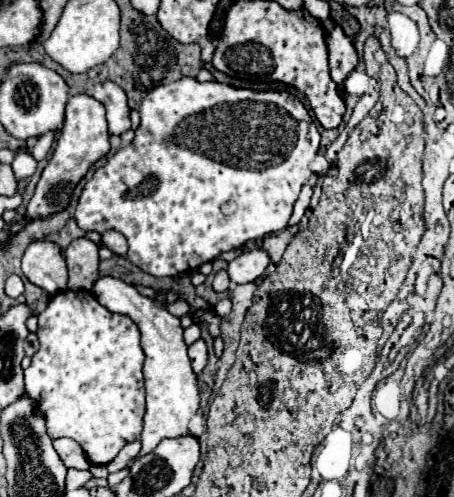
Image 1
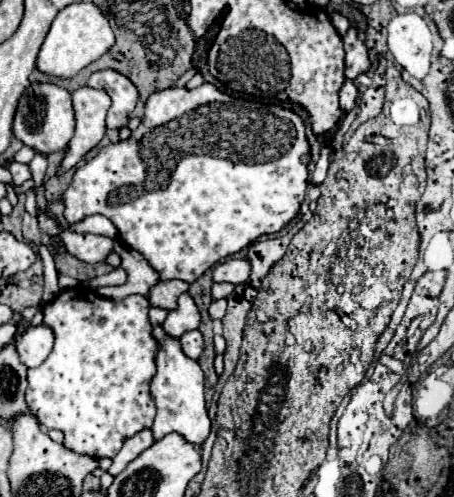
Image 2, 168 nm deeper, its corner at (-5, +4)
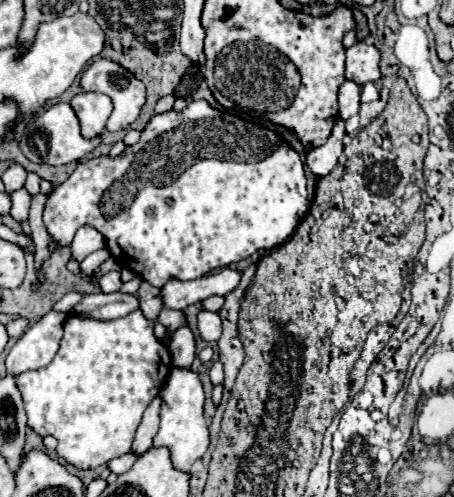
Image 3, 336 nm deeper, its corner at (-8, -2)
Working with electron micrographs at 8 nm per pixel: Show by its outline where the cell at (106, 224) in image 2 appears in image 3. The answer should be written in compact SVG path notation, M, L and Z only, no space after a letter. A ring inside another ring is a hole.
M82 226L76 236L74 236L74 242L72 242L72 256L76 262L82 262L88 254L104 248L104 236L100 236L100 232L88 228L88 226Z

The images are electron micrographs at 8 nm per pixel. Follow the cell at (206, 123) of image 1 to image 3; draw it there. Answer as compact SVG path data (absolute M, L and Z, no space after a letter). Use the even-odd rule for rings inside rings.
M196 100L190 102L184 110L180 112L166 112L166 114L156 114L146 130L142 130L140 140L126 148L122 152L122 156L116 158L108 158L108 156L98 156L98 158L90 158L90 160L82 160L78 162L78 168L72 172L72 176L62 182L54 192L48 194L46 198L46 206L44 206L44 226L50 234L50 238L54 240L54 244L58 246L70 246L72 238L76 234L76 230L80 226L92 226L96 228L104 240L106 240L106 248L112 254L112 258L122 266L132 270L134 274L138 274L142 280L150 282L152 286L160 288L160 284L166 284L168 278L178 278L178 280L196 280L206 276L208 272L216 270L216 268L224 268L232 262L240 262L248 256L252 256L258 250L272 250L280 244L284 244L296 230L296 226L302 222L304 214L308 212L308 194L306 194L306 176L304 176L304 164L298 156L296 150L292 150L286 142L280 140L280 136L260 124L242 120L234 114L228 112L218 112L214 110L206 100Z

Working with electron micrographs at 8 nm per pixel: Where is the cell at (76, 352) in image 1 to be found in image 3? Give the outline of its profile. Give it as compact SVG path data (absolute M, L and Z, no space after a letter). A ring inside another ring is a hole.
M140 310L110 322L68 316L54 360L46 368L20 374L16 378L16 386L24 400L28 426L40 436L54 436L58 440L56 454L68 464L88 470L130 452L142 414L152 398L158 396L170 370L172 358L168 346L154 336L154 320L144 318Z

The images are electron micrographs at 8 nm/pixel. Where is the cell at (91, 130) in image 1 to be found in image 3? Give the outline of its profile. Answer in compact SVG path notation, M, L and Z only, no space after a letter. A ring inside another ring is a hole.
M82 92L72 98L70 106L80 120L84 138L102 134L106 120L112 112L112 100L108 100L108 96L98 94L98 92Z

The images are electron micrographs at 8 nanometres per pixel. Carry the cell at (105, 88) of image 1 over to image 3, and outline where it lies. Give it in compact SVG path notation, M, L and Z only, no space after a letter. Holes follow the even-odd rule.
M98 58L88 66L88 70L80 78L80 88L84 92L102 92L102 94L110 96L110 100L114 104L114 110L112 110L108 124L106 124L106 130L110 130L110 132L130 128L130 124L138 118L138 114L146 102L146 86L132 72L128 72L120 64L106 60L106 58Z

